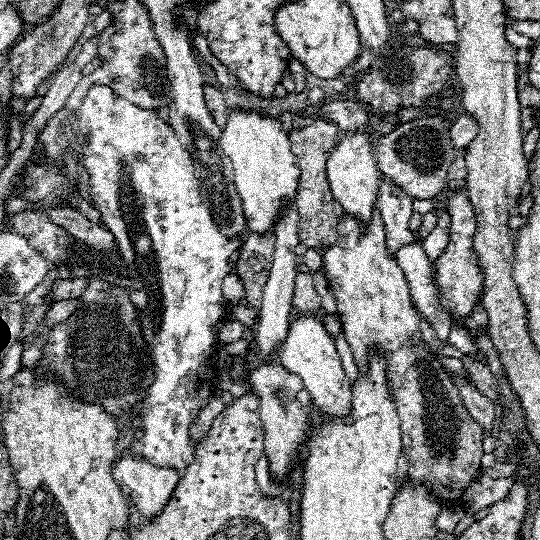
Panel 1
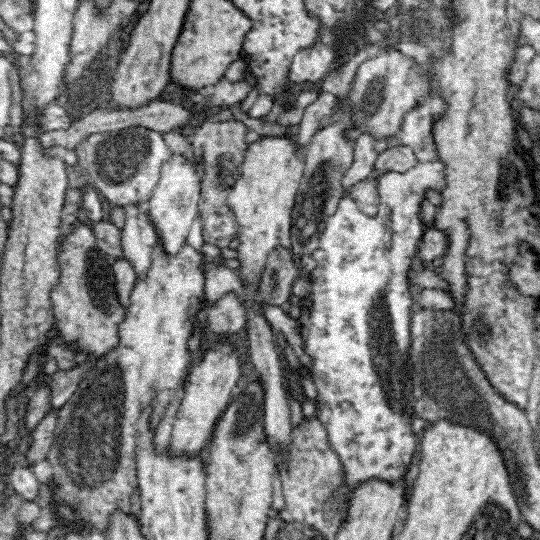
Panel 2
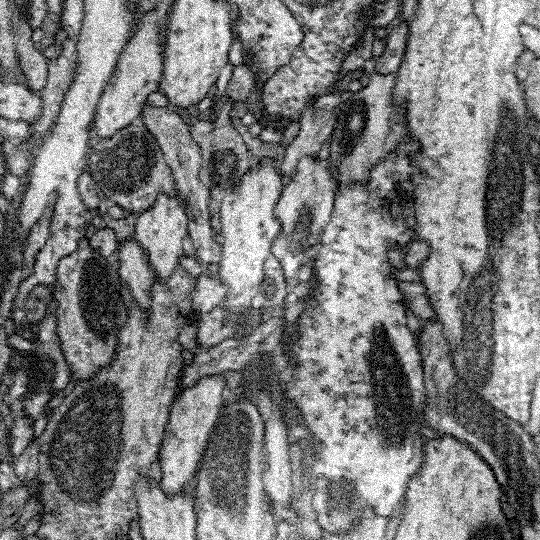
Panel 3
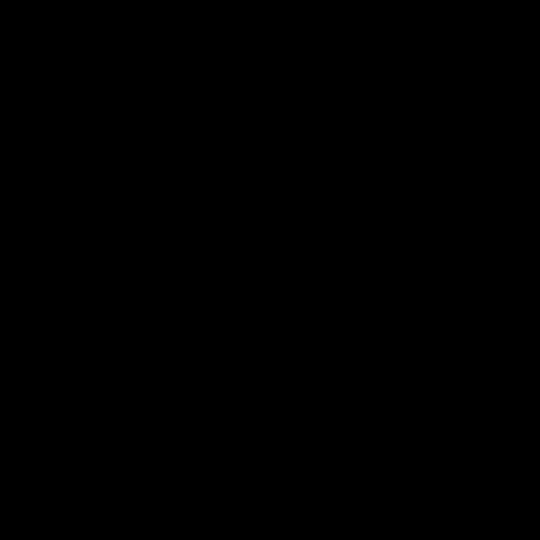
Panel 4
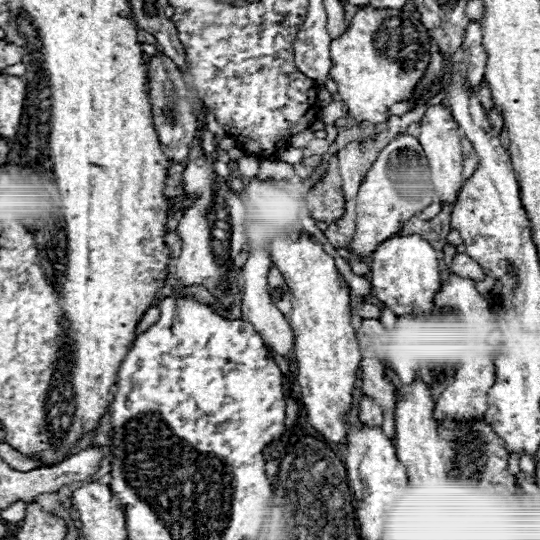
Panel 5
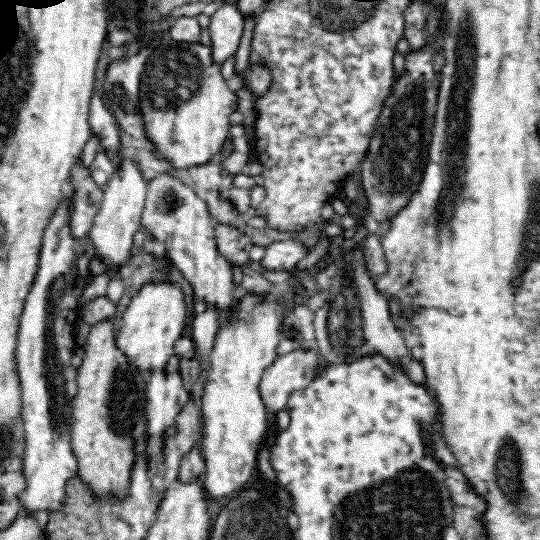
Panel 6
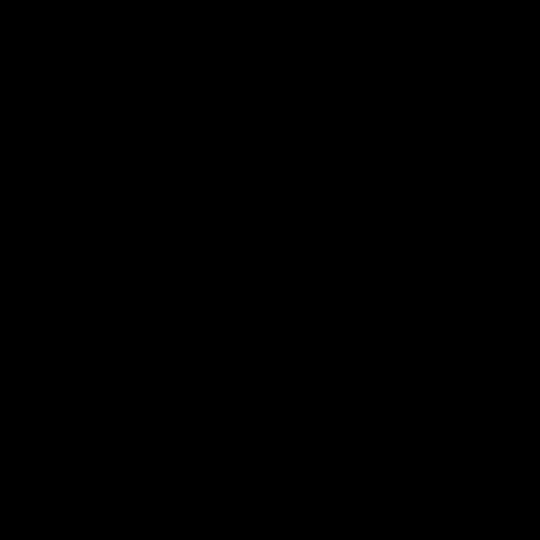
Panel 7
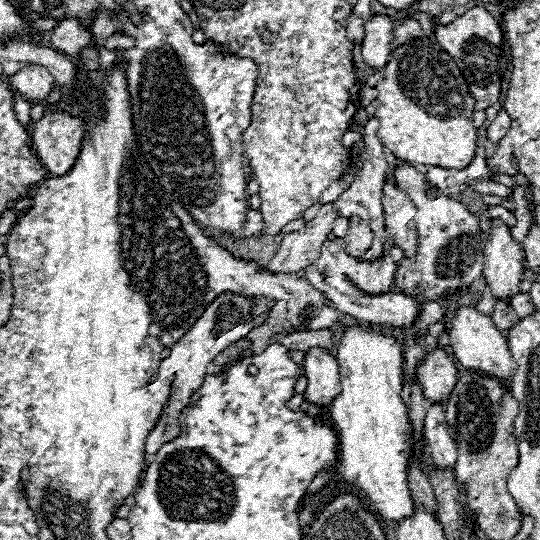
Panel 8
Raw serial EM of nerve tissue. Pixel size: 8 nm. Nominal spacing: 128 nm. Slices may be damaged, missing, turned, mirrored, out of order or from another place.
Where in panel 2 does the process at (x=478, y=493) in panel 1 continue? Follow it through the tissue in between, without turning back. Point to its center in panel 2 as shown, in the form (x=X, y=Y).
(x=22, y=481)

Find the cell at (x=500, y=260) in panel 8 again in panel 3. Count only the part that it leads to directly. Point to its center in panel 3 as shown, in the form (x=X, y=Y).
(x=137, y=74)

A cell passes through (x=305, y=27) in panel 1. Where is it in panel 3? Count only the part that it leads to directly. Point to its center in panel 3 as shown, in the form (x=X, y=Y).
(x=198, y=31)

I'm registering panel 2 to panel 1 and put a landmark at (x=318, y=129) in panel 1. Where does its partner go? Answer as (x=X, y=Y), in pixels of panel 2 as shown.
(x=221, y=129)

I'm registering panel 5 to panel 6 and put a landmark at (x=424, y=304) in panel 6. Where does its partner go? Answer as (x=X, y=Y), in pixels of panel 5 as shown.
(x=147, y=267)

